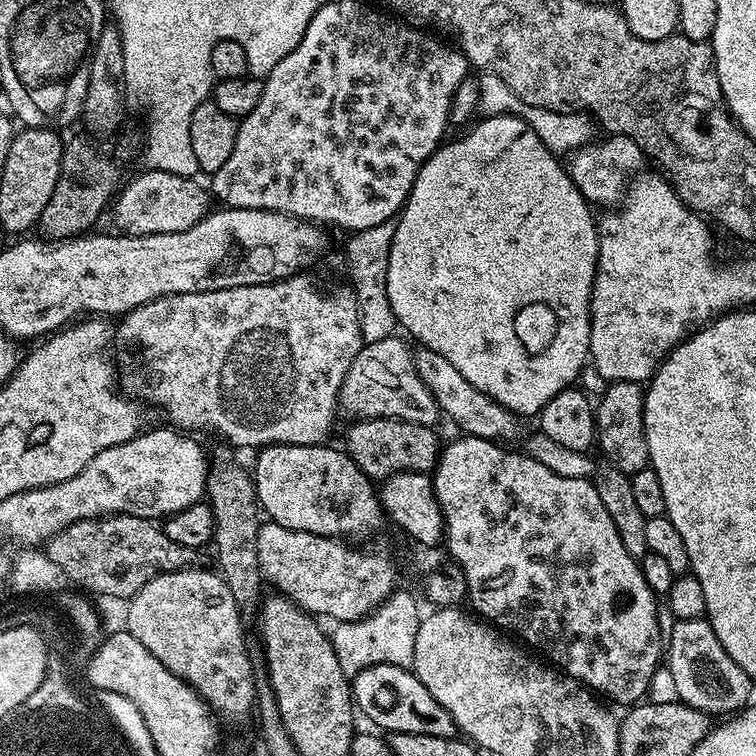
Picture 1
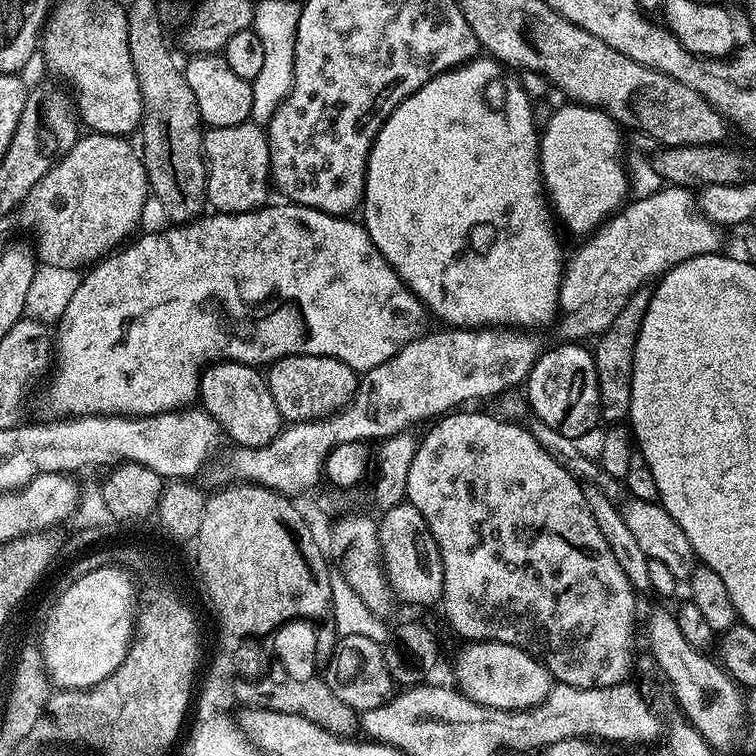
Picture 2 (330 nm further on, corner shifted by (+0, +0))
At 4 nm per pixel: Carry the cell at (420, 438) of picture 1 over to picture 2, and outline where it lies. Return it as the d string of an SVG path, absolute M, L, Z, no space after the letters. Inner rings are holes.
M287 356L266 368L268 389L285 421L322 420L344 408L356 395L358 374L346 362L329 356Z

